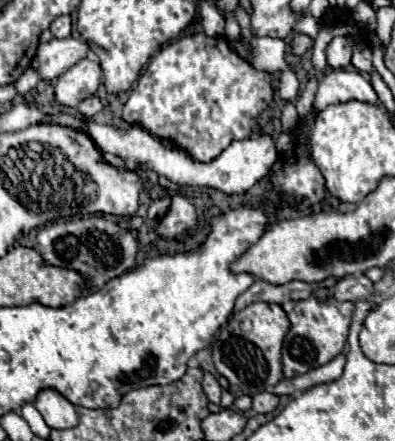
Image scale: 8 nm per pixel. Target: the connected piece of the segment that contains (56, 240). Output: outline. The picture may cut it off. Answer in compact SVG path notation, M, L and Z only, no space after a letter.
M102 216L70 220L42 228L36 236L36 242L38 242L36 250L46 264L80 272L86 278L88 286L94 290L100 290L108 280L136 268L138 254L136 238L130 234L130 230L122 230L116 222L110 222Z

